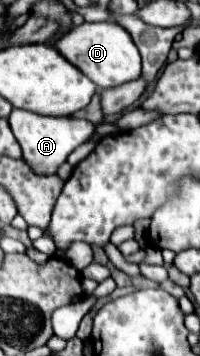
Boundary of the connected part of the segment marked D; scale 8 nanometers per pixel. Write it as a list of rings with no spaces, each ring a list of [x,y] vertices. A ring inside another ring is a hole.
[[[82,23],[80,27],[70,29],[70,33],[64,35],[64,41],[58,39],[54,47],[60,49],[60,53],[70,63],[74,63],[88,79],[92,79],[100,89],[118,87],[122,83],[140,79],[140,53],[128,31],[122,29],[118,23]]]

